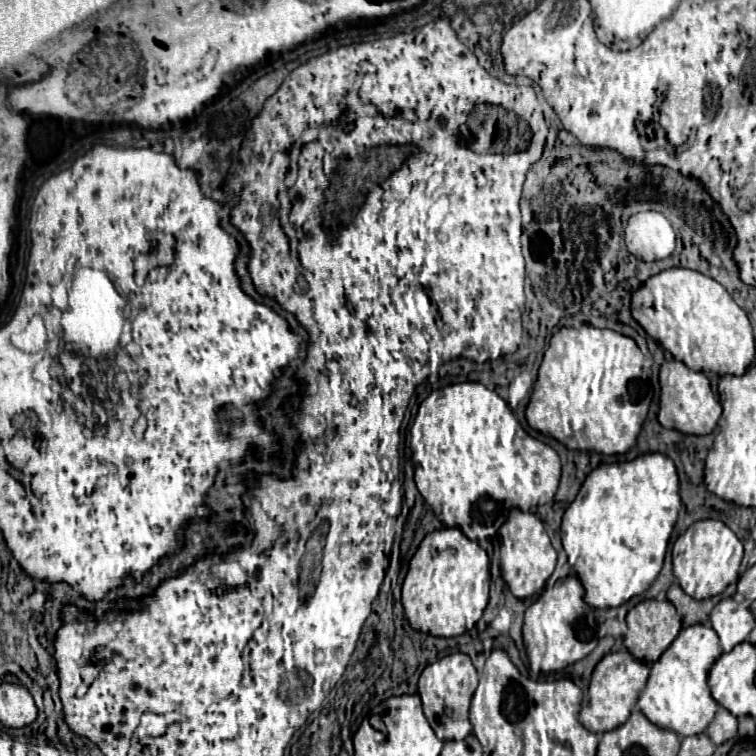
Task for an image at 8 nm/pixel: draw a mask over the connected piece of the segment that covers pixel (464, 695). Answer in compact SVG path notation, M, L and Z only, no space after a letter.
M461 652L433 662L421 672L419 696L423 702L423 712L439 740L443 740L443 742L463 740L465 736L471 734L469 702L471 702L475 688L477 688L477 670L471 664L469 656L461 654Z

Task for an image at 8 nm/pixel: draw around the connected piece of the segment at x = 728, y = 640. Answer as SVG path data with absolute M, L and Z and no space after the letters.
M725 598L711 610L711 626L719 636L723 652L731 652L731 648L747 640L755 626L755 618L747 608L739 610L733 598Z

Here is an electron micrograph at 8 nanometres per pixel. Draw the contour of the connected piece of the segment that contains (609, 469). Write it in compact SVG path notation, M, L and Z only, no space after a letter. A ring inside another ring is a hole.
M645 454L645 456L639 456L639 458L631 460L631 462L623 462L623 464L615 464L615 466L601 464L599 468L595 468L585 478L577 498L571 502L571 506L563 514L561 540L563 540L563 548L565 548L567 556L569 556L569 564L573 566L573 570L577 572L579 580L581 580L581 584L585 588L585 600L587 600L589 606L593 606L593 608L615 608L615 606L621 606L629 598L645 592L653 584L653 580L661 572L661 566L663 566L663 560L665 560L665 552L667 552L667 544L669 544L669 538L671 538L671 532L673 532L673 526L675 526L675 520L677 520L677 514L679 514L679 508L681 508L681 500L679 500L679 478L677 478L677 472L675 472L675 464L663 454Z

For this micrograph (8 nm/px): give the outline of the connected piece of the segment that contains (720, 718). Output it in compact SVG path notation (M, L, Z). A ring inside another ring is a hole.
M719 708L713 722L707 728L707 736L711 738L713 744L723 744L731 740L737 734L737 718L731 716L725 708Z

